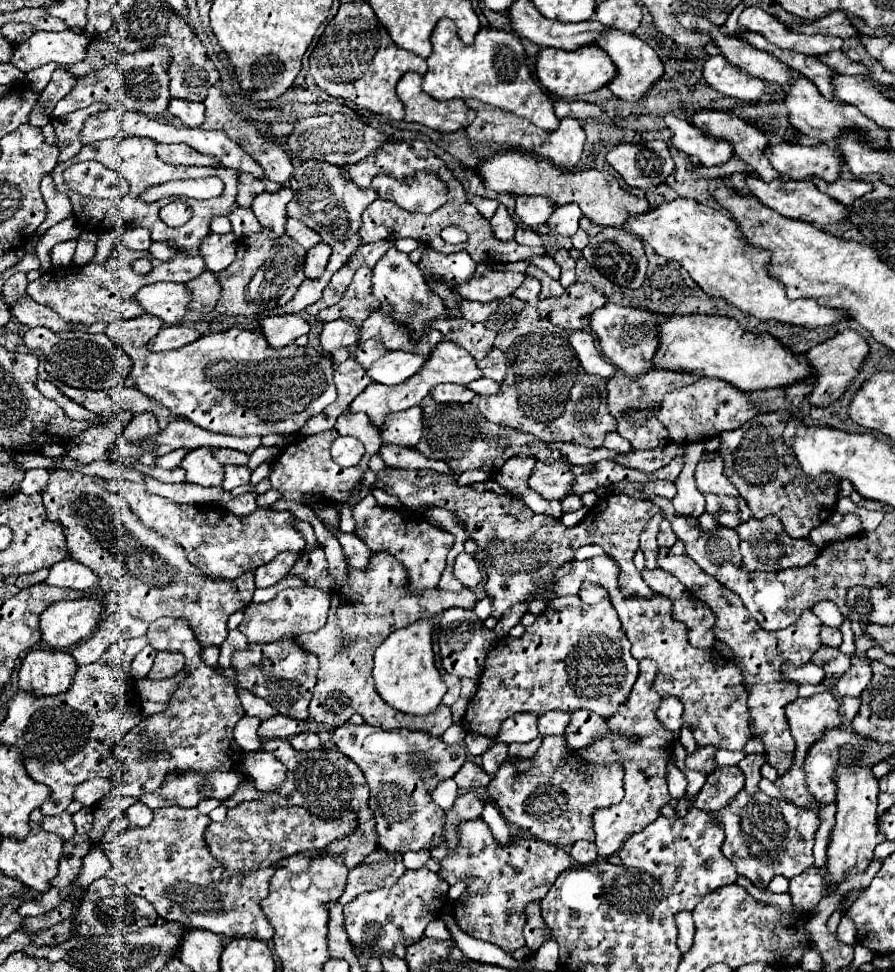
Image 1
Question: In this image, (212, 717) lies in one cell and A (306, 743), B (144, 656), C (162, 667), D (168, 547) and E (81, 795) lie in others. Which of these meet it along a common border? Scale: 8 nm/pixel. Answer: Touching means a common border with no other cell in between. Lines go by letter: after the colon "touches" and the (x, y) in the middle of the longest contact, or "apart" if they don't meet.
A: apart
B: touches (153, 647)
C: touches (177, 652)
D: touches (184, 621)
E: touches (112, 788)

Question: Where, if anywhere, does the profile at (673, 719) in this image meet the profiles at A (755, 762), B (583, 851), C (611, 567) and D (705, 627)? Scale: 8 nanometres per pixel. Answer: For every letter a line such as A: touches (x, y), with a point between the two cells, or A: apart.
A: apart
B: apart
C: touches (681, 704)
D: apart

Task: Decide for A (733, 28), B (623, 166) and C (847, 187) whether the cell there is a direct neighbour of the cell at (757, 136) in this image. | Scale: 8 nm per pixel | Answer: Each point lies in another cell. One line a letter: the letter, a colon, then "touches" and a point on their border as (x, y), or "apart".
A: apart
B: apart
C: apart

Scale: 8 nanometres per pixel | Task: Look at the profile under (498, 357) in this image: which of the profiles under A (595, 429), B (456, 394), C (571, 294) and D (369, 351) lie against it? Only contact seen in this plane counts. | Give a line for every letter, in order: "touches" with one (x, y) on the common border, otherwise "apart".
A: touches (506, 361)
B: apart
C: apart
D: apart

